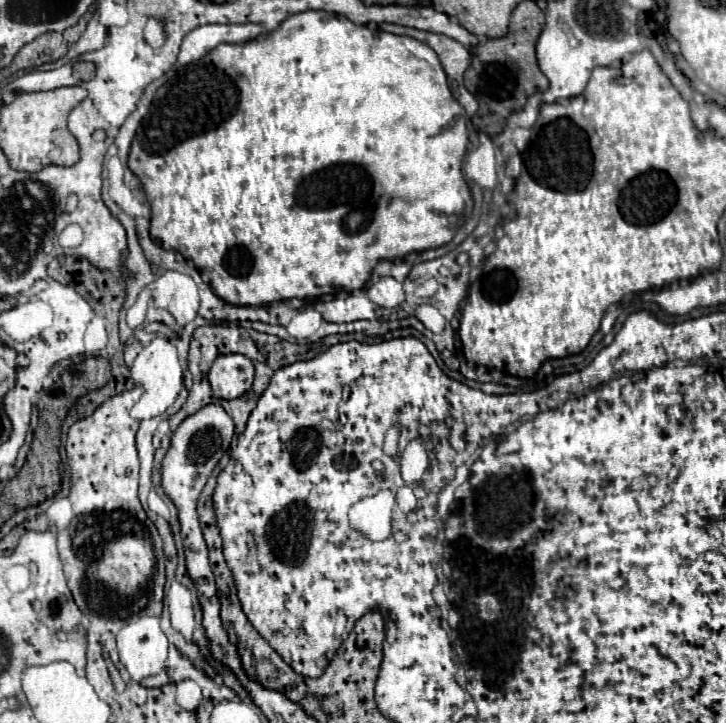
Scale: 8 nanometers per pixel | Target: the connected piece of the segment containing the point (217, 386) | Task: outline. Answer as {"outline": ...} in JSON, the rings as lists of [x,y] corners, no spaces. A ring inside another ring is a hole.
{"outline":[[[239,353],[219,355],[209,371],[209,383],[213,397],[237,399],[251,389],[253,383],[253,361]]]}

